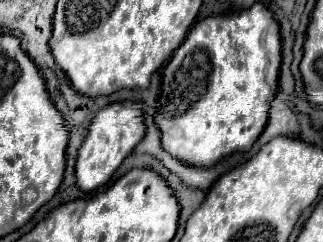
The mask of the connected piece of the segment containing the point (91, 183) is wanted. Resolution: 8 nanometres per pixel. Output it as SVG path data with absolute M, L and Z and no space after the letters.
M122 101L122 103L112 103L96 113L96 117L90 123L88 137L78 149L78 159L76 159L76 185L82 191L98 189L104 185L114 171L120 167L120 163L126 159L126 155L132 153L132 149L142 141L146 133L144 127L144 117L140 103L134 101Z

